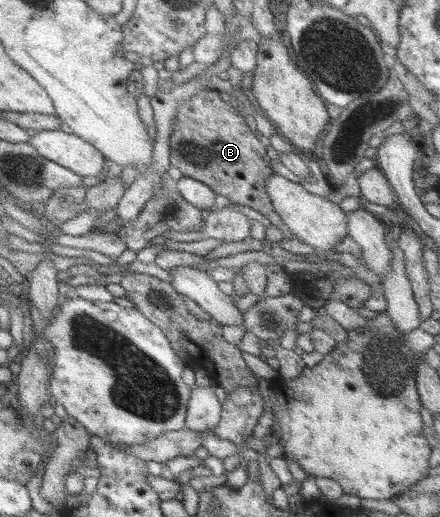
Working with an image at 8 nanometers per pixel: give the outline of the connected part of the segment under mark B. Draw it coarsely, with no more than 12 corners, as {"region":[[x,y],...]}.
{"region":[[216,89],[180,102],[170,166],[231,206],[273,212],[272,161]]}

